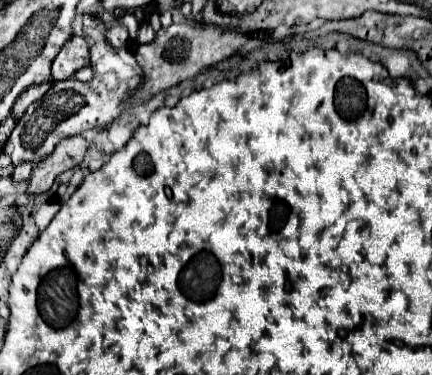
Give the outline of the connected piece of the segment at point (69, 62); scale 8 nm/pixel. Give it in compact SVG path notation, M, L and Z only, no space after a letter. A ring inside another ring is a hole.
M73 34L71 40L67 40L67 44L63 44L61 52L57 54L55 62L53 62L53 82L55 80L67 80L71 78L79 68L89 66L89 48L87 48L87 40L83 40L81 34Z

